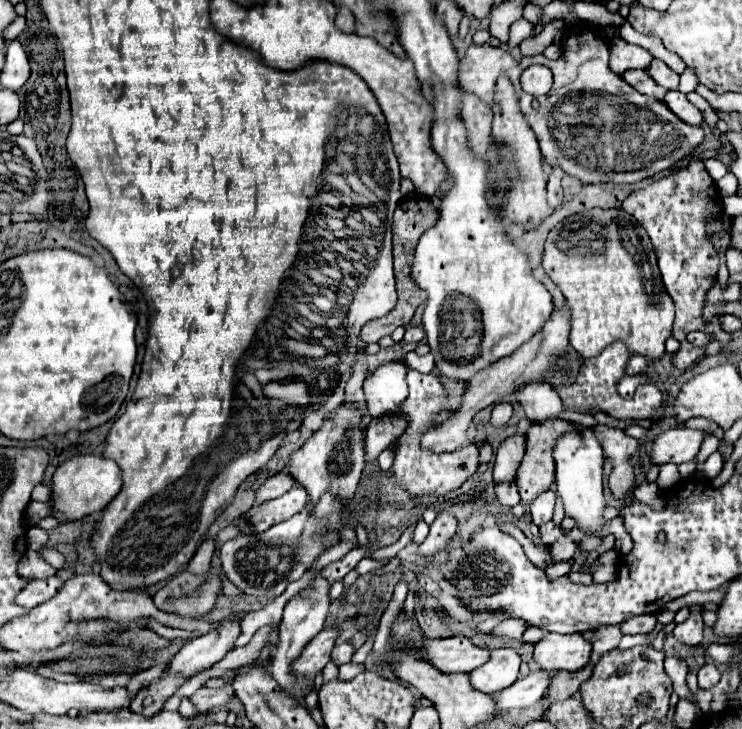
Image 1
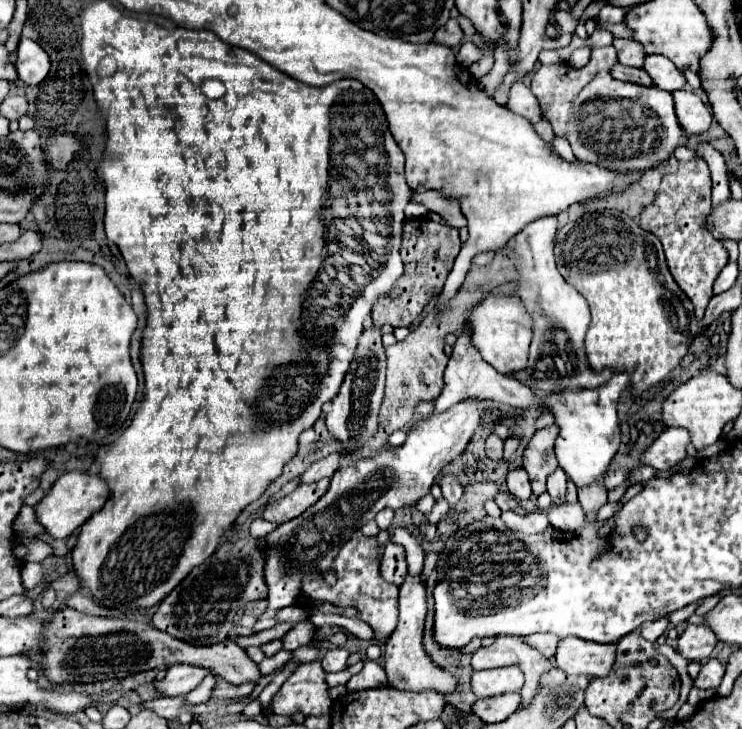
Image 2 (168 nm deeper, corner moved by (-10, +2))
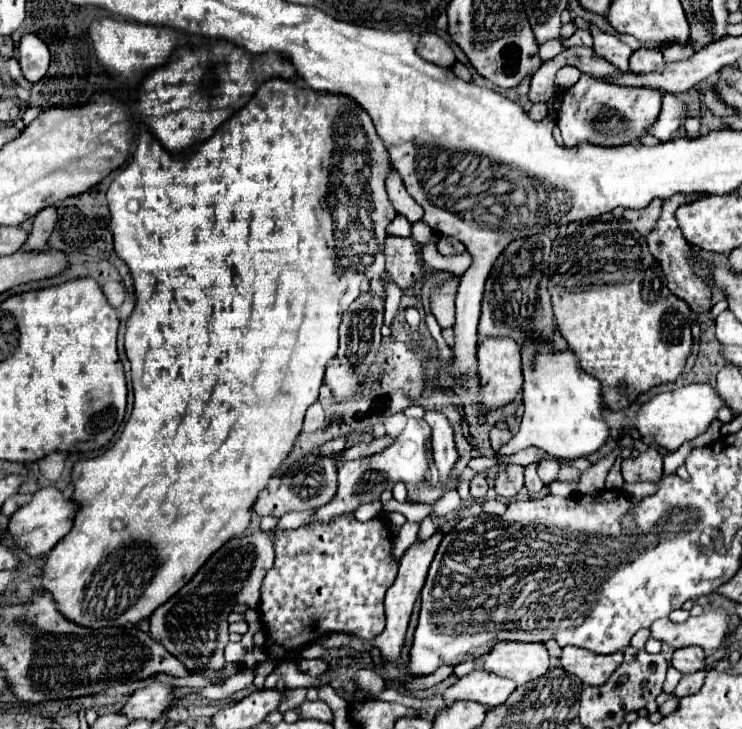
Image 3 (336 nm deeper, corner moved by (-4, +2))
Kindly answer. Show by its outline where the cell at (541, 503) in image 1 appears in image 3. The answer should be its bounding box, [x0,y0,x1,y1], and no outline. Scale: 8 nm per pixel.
[538,461,560,485]

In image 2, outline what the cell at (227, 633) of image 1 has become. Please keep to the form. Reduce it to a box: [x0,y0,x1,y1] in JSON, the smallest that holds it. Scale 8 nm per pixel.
[154,663,208,697]

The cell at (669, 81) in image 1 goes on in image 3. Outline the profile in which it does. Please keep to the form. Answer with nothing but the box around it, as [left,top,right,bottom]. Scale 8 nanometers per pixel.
[630,49,664,73]

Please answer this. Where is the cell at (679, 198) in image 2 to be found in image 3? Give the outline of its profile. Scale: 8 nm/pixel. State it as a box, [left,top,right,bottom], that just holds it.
[646,195,710,313]

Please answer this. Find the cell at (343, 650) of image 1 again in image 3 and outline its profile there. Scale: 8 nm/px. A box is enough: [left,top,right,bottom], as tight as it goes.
[298,659,326,677]

